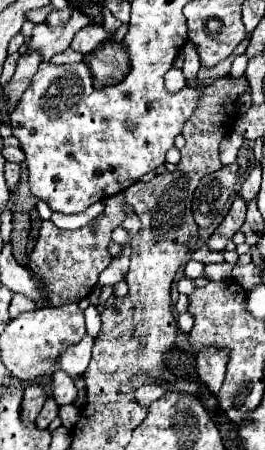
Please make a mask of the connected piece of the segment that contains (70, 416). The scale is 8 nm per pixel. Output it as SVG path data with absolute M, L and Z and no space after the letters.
M67 404L67 406L61 406L59 408L59 418L63 422L65 428L73 428L79 420L79 410L73 406L73 404Z

